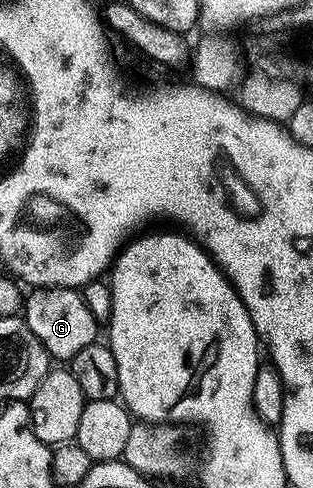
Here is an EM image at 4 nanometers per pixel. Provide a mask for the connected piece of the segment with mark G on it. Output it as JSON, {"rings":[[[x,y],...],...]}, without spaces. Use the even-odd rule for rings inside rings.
{"rings":[[[42,286],[28,291],[23,302],[23,317],[27,328],[35,332],[39,344],[49,354],[50,359],[58,363],[68,363],[75,352],[87,348],[87,344],[98,341],[99,324],[95,316],[91,316],[91,308],[87,308],[85,295],[80,289],[71,286]]]}

